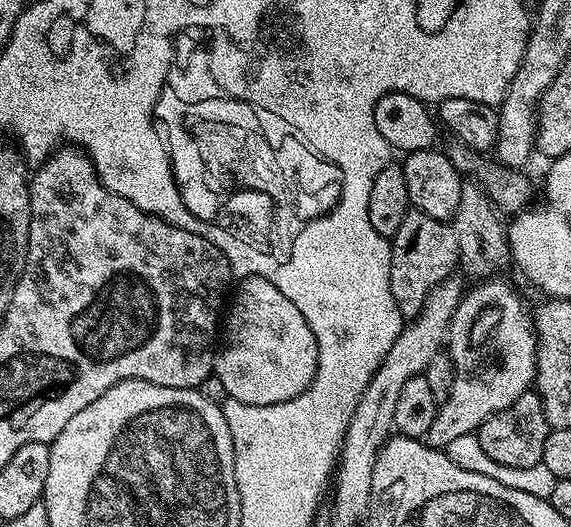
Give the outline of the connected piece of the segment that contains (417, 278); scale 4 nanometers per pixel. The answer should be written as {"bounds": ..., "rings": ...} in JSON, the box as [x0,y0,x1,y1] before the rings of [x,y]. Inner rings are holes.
{"bounds":[391,210,459,318],"rings":[[[412,210],[405,214],[401,226],[391,241],[391,289],[393,298],[405,318],[414,318],[421,310],[425,298],[441,283],[441,281],[456,271],[459,263],[459,247],[457,246],[457,234],[454,228],[446,220],[429,218],[429,214],[418,210]]]}

